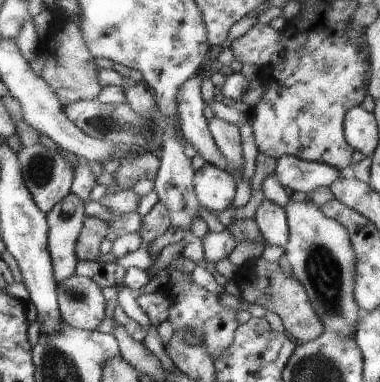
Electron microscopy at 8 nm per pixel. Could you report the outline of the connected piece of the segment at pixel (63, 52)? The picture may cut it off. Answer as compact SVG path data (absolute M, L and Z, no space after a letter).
M69 16L66 22L52 24L48 30L48 36L38 42L37 54L38 56L44 56L46 59L46 64L44 64L42 72L40 72L40 77L56 93L56 98L63 108L67 104L76 101L97 98L102 88L97 77L97 72L100 68L95 63L96 58L92 56L92 53L85 45L82 31L75 17Z

